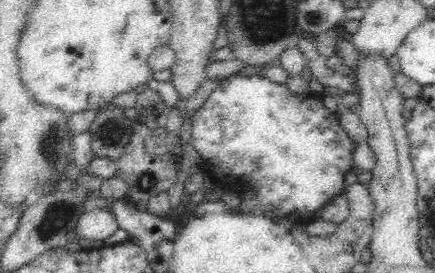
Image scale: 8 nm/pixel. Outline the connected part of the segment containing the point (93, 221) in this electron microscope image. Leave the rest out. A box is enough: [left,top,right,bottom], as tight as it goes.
[76,205,119,240]

